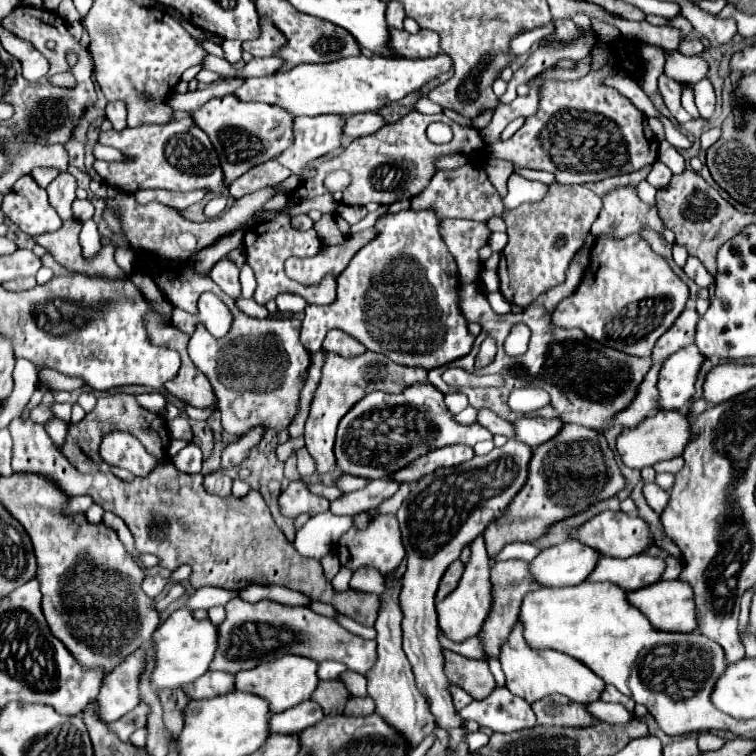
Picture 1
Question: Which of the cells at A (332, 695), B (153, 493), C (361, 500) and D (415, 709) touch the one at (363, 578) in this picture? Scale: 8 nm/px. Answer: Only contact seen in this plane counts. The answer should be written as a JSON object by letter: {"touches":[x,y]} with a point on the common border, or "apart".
{"A":"apart","B":{"touches":[365,591]},"C":"apart","D":{"touches":[383,586]}}

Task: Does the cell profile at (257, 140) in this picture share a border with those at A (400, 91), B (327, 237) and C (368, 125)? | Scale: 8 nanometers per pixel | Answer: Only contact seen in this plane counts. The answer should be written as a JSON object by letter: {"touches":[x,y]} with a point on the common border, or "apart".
{"A":{"touches":[265,102]},"B":"apart","C":"apart"}

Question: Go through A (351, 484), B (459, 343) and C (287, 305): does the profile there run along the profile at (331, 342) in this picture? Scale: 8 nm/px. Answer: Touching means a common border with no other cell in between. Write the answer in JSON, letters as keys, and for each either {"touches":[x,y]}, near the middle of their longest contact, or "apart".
{"A":"apart","B":{"touches":[345,333]},"C":"apart"}

